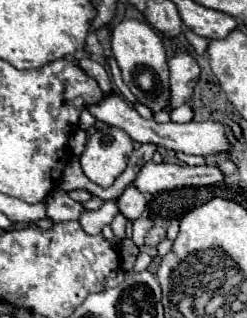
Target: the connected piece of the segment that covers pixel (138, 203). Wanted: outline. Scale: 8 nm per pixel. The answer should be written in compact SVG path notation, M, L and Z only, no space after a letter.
M126 187L126 191L120 195L120 201L118 201L118 205L120 205L120 213L126 217L126 219L138 219L140 215L142 215L142 211L144 211L144 207L146 207L146 197L140 193L140 191L136 191L136 187Z

